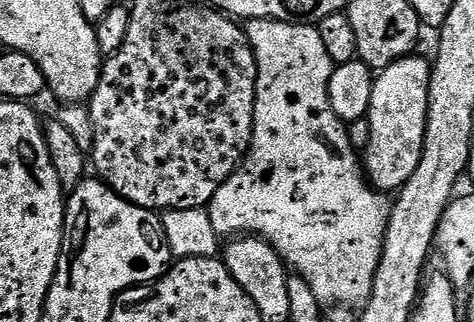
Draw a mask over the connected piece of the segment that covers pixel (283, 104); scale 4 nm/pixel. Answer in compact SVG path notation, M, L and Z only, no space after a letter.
M250 19L244 28L257 62L253 140L236 173L219 185L208 205L211 225L215 225L219 237L237 237L244 233L268 241L279 257L311 285L315 301L323 305L364 304L371 297L375 273L379 269L391 203L370 184L359 151L349 140L346 124L335 117L331 109L329 82L335 64L314 24Z

